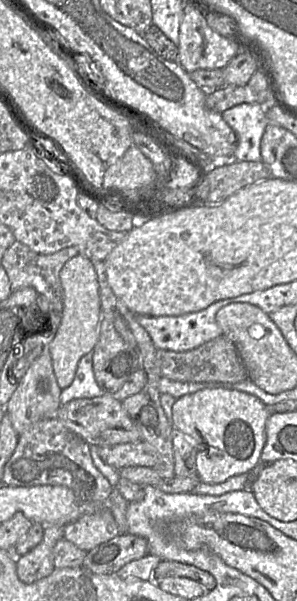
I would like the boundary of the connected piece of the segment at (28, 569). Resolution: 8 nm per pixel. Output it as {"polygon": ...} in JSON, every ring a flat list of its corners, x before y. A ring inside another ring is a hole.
{"polygon":[[45,526,42,541,25,555,16,557,18,578,32,584,52,574,55,569,53,550,63,537,64,526]]}

